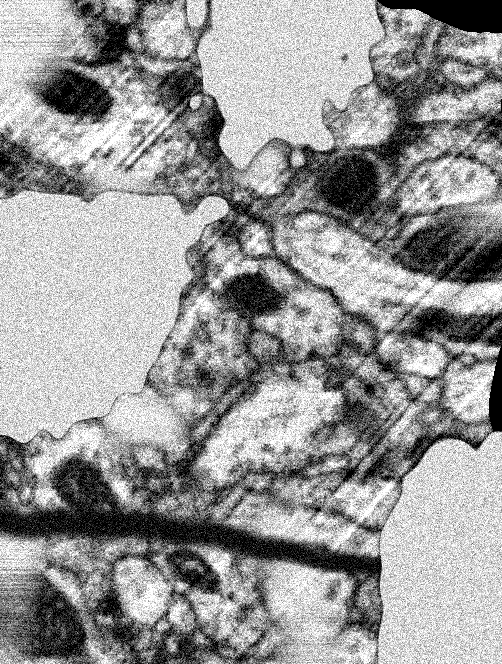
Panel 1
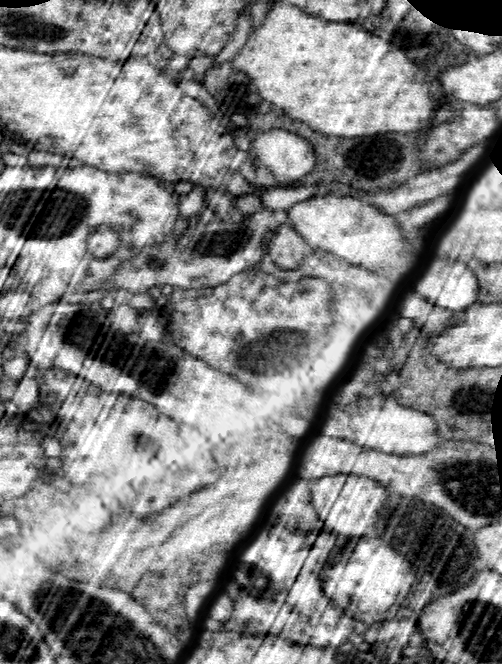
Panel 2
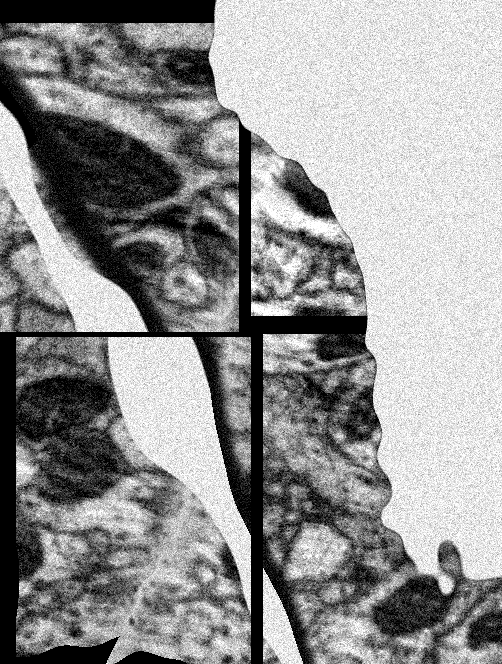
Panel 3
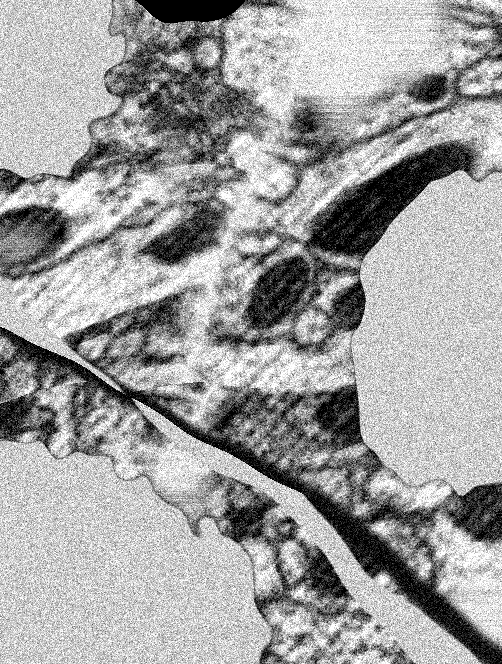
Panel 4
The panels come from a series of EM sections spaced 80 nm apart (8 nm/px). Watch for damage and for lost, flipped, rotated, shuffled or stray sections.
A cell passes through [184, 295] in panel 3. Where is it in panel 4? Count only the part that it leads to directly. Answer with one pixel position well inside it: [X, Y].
[313, 326]

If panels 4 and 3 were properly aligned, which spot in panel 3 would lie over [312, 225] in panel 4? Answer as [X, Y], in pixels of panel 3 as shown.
[187, 176]

